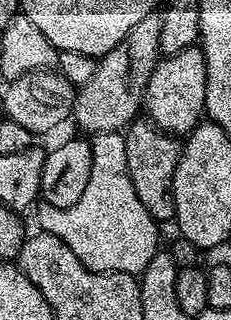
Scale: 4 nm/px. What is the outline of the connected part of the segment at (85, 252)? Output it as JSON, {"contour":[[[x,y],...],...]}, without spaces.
{"contour":[[[99,133],[92,138],[93,158],[91,159],[91,179],[79,198],[79,203],[72,207],[51,207],[44,203],[38,204],[37,226],[42,233],[55,235],[55,239],[63,239],[71,251],[91,271],[96,273],[144,273],[147,263],[159,252],[157,245],[158,222],[147,215],[143,203],[139,203],[139,195],[135,195],[135,187],[131,184],[131,175],[127,171],[127,147],[121,133]]]}

